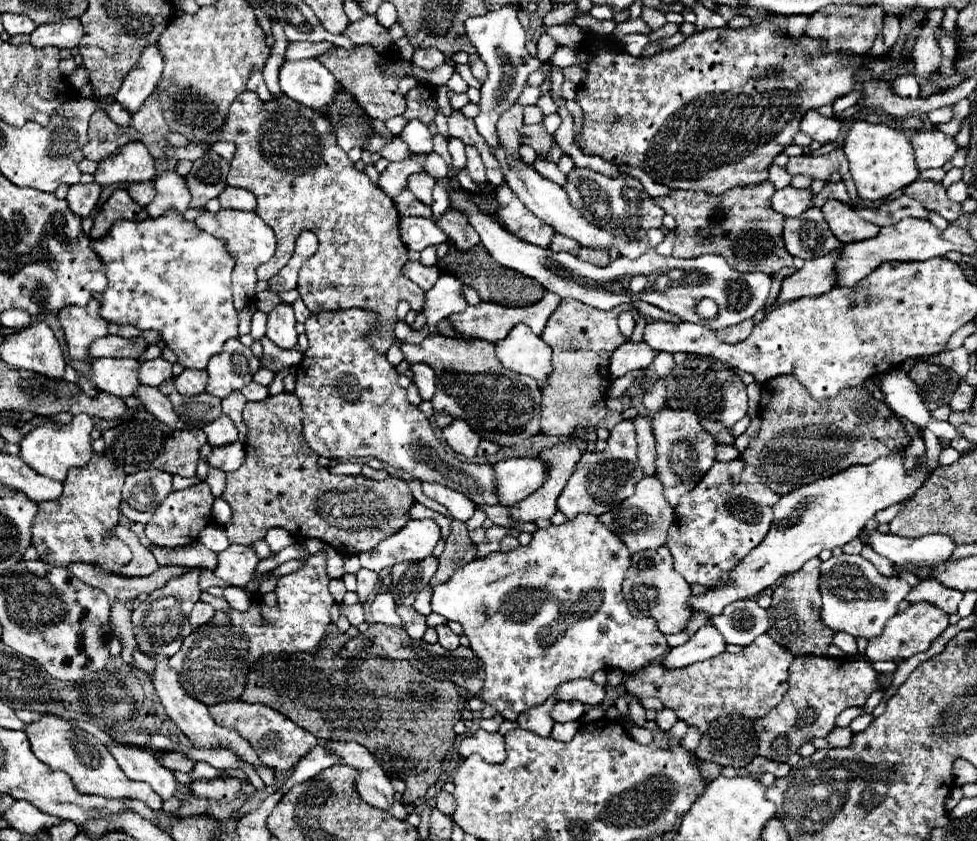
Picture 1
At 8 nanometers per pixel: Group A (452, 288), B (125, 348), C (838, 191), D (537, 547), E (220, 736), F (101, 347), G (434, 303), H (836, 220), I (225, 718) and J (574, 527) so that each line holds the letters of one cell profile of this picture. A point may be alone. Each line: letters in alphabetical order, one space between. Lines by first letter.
A G
B F
C
D J
E
H
I

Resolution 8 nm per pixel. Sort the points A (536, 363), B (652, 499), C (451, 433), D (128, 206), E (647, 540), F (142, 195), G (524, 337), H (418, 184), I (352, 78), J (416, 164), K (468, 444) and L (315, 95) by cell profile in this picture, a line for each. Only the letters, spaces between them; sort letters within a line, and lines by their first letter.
A G
B E
C K
D
F
H
I
J
L

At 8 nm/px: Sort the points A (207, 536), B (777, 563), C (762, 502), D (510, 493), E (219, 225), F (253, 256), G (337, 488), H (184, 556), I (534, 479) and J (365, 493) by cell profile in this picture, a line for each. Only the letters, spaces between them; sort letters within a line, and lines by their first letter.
A
B
C
D I
E F
G J
H

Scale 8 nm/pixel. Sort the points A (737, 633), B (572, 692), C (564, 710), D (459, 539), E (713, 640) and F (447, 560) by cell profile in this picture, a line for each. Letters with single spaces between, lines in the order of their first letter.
A
B
C
D F
E

